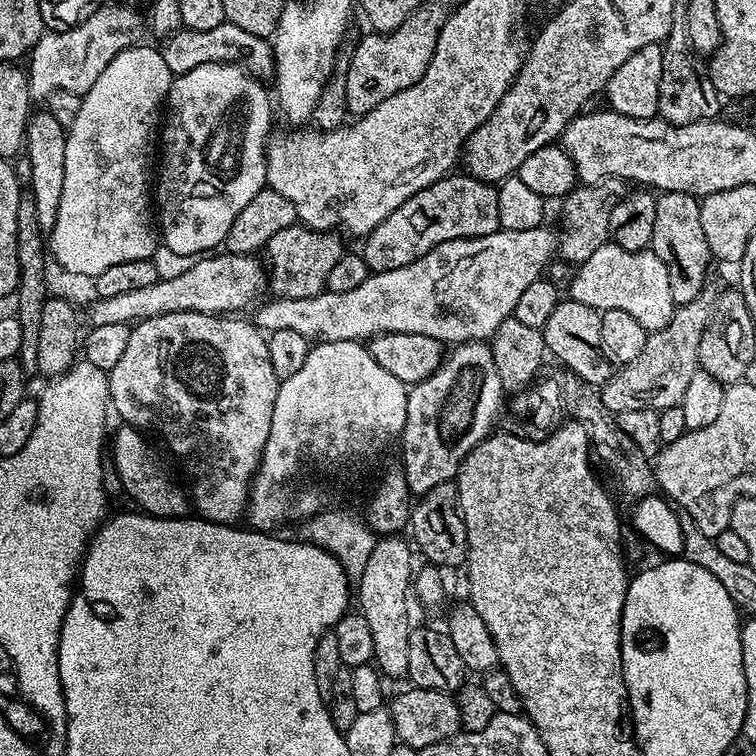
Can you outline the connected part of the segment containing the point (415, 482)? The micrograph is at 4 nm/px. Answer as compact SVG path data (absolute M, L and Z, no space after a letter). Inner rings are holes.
M482 340L455 345L430 378L411 385L406 398L406 422L398 437L409 493L423 494L434 486L455 481L470 450L495 429L492 427L503 404L505 407L502 378L498 378L491 347Z

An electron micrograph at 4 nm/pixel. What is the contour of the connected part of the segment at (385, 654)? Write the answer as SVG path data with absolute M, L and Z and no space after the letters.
M397 534L394 536L380 536L376 541L376 545L374 546L374 550L371 551L370 558L367 559L366 568L362 570L360 576L358 577L358 583L360 585L355 585L354 588L354 596L360 599L360 604L358 604L358 610L363 616L366 618L366 623L370 625L370 638L374 638L374 654L372 655L374 664L376 668L379 669L379 673L381 677L388 678L388 676L401 676L401 678L407 677L408 667L410 666L410 634L413 630L413 625L411 623L408 624L408 596L410 600L410 589L414 584L414 567L412 568L412 552L414 556L414 548L411 543L407 539L404 541L405 537L403 535Z

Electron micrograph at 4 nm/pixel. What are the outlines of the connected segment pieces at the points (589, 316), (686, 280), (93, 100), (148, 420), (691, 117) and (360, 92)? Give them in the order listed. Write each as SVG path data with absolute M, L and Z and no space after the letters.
M571 298L561 299L543 326L544 346L556 360L565 364L571 375L588 384L603 386L614 375L614 365L602 354L602 322L600 312Z
M662 192L656 196L654 238L650 248L658 258L662 258L666 274L670 274L670 290L677 306L694 302L699 296L705 295L708 263L713 263L714 257L710 246L706 246L706 234L702 231L700 217L700 200L697 197L685 192Z
M144 47L122 50L122 54L118 54L114 62L98 74L98 82L83 93L78 118L74 118L71 128L67 129L66 182L62 182L58 216L52 231L46 236L51 259L53 256L57 265L64 260L108 260L109 266L115 266L118 262L150 260L157 250L158 228L154 223L154 196L150 185L154 180L158 121L174 77L159 47Z
M171 312L170 314L162 314L161 316L155 316L154 318L150 318L149 320L139 321L132 328L132 333L130 334L130 343L126 345L126 350L122 354L122 359L118 362L118 366L114 366L108 372L108 399L110 401L110 408L113 413L116 412L121 416L123 423L130 428L138 428L141 432L145 434L151 434L153 432L154 435L160 436L160 440L165 444L166 447L169 448L170 451L173 452L174 455L177 456L178 459L184 463L184 472L188 475L188 484L186 483L186 492L190 497L191 507L196 508L195 515L199 517L199 519L206 520L210 524L226 524L229 526L235 525L237 523L236 520L245 515L246 509L248 507L248 490L252 487L252 477L256 474L256 467L260 465L260 459L262 458L262 454L264 453L264 447L266 446L266 438L270 438L270 418L274 418L274 398L278 394L278 390L280 389L280 381L277 380L276 375L274 374L274 366L270 366L270 354L268 353L268 341L266 339L265 333L256 327L255 324L249 322L247 319L244 320L236 320L240 318L233 318L228 314L213 314L211 312Z
M673 27L672 33L662 44L662 82L658 85L658 116L667 124L689 124L710 120L721 115L722 97L717 92L708 73L708 65L692 49L688 33L683 27Z
M421 2L393 32L369 31L356 44L352 57L348 60L348 69L344 72L344 101L353 117L365 116L378 102L386 102L394 94L406 90L406 86L414 86L422 74L426 74L426 66L430 66L430 58L434 58L434 46L438 34L444 25L446 8L440 4Z

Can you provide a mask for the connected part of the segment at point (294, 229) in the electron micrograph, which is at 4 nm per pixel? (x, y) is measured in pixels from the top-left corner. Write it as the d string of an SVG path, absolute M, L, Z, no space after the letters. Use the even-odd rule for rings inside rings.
M297 222L278 230L264 249L268 256L268 288L272 294L282 298L310 298L328 287L330 270L338 266L346 251L346 245L336 232L316 232Z

